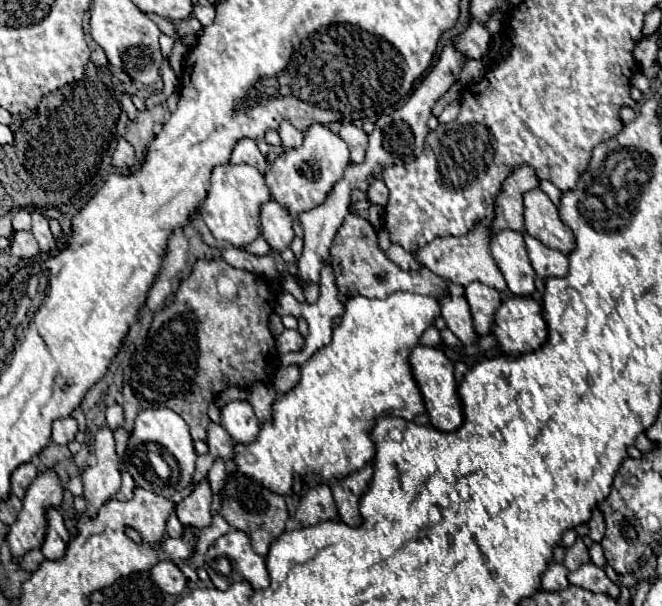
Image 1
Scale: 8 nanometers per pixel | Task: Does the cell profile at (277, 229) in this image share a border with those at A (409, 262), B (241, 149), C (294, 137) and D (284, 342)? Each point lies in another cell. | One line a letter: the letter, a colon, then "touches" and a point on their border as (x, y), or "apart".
A: apart
B: apart
C: apart
D: apart

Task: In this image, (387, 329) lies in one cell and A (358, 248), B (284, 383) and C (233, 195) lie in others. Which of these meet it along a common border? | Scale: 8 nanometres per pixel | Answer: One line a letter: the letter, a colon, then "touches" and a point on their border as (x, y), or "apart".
A: touches (391, 293)
B: touches (295, 385)
C: apart

